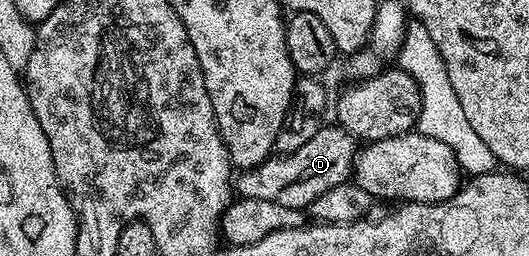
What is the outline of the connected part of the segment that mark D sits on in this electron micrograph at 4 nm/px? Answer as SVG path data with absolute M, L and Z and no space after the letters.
M335 123L325 124L298 151L273 155L253 169L243 170L235 178L234 189L240 197L266 199L284 207L307 210L318 195L326 195L330 187L345 184L353 176L358 142Z

